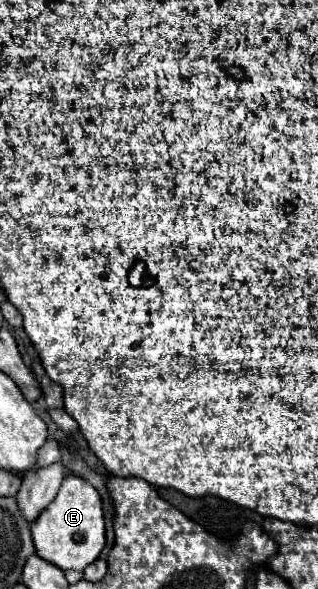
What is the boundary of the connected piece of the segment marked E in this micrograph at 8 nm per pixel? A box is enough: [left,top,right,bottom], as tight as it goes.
[31,474,107,570]

